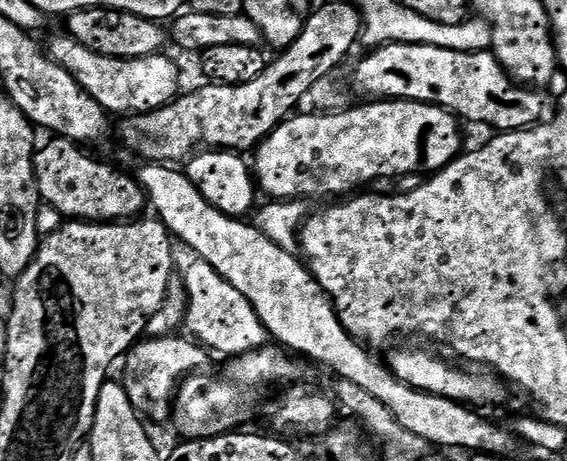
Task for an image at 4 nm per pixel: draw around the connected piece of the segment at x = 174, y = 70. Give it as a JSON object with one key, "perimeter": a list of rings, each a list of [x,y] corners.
{"perimeter":[[[61,34],[46,44],[49,60],[62,66],[109,114],[143,114],[165,108],[181,95],[180,68],[168,54],[146,58],[114,58],[92,52],[73,36]]]}

